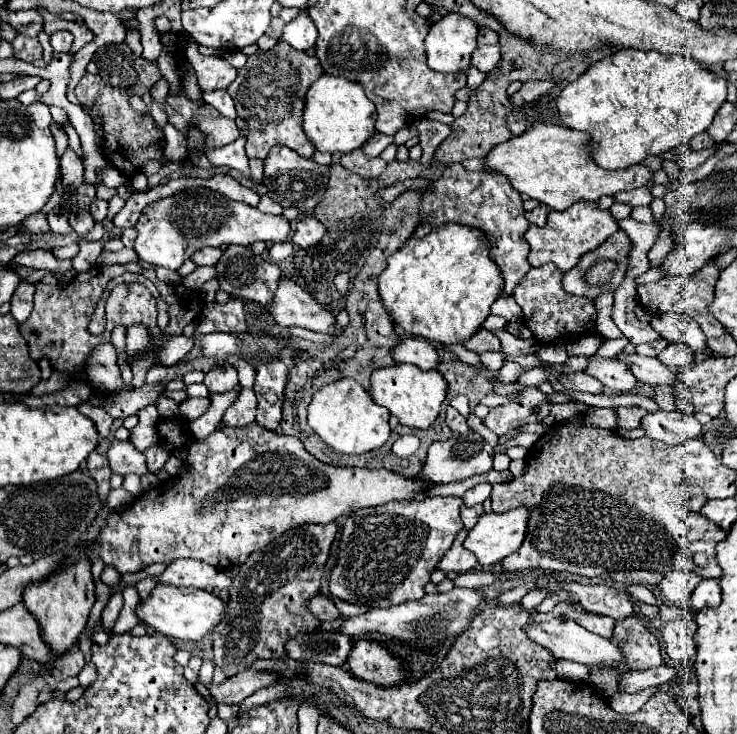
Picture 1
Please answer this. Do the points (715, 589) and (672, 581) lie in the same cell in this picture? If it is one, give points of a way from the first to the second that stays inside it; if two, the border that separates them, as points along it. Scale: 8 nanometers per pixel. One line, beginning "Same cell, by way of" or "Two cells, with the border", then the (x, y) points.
Two cells, with the border (686, 608), (688, 603), (691, 601), (695, 588), (697, 588), (697, 586), (701, 583), (702, 579)

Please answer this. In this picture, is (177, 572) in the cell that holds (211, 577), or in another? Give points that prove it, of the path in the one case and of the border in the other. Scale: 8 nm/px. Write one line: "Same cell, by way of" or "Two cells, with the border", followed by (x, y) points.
Same cell, by way of (195, 573)

